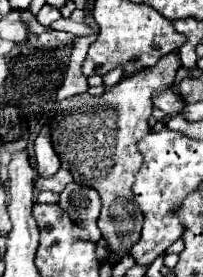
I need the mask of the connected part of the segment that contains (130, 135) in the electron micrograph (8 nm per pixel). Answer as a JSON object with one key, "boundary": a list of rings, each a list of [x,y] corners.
{"boundary":[[[174,50],[160,58],[152,68],[126,74],[120,84],[106,90],[102,96],[78,94],[64,100],[62,110],[58,110],[48,122],[62,168],[70,170],[76,182],[94,186],[102,198],[98,228],[108,238],[110,250],[128,250],[140,240],[142,214],[132,196],[136,174],[142,168],[142,154],[136,144],[150,132],[148,118],[154,110],[154,92],[164,92],[174,84],[180,64],[178,50]]]}

